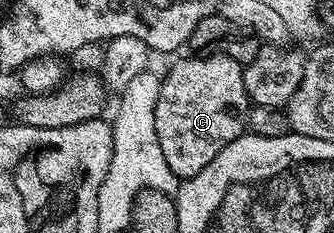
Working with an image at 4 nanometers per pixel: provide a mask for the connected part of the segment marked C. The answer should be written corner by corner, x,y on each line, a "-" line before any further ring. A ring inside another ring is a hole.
214,54
208,58
202,56
186,56
180,62
175,62
162,75
155,109
155,127
157,128
157,144
161,144
161,153
175,174
182,180
197,176
205,164
221,152
233,140
237,140
247,130
247,111
249,99
245,92
243,79
244,63
233,60
229,56

